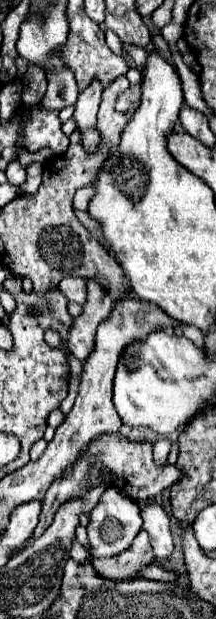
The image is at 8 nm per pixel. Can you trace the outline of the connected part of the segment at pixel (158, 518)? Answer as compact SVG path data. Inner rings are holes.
M144 505L142 519L144 519L144 529L150 535L150 543L154 547L156 559L166 561L174 551L168 513L160 505Z

